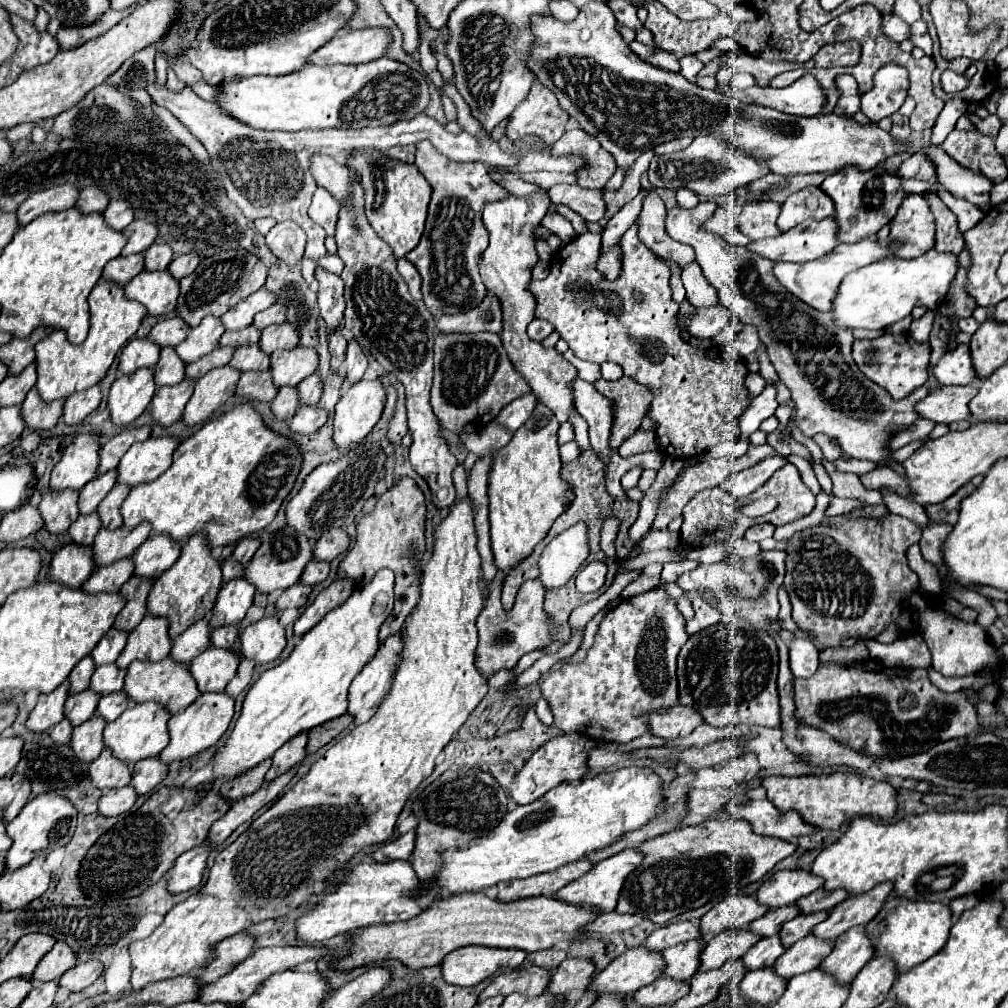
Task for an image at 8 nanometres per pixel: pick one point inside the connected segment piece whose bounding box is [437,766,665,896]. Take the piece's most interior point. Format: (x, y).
(569, 823)

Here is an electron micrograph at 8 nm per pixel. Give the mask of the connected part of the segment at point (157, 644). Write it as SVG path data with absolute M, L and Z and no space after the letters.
M145 616L143 622L129 632L127 644L121 652L121 656L115 660L115 664L125 670L133 660L149 660L159 662L169 656L171 640L167 634L167 620L165 618L153 618Z

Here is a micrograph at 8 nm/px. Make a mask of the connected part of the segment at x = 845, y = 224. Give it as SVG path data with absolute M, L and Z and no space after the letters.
M847 166L847 170L837 170L835 174L827 174L821 188L835 202L835 216L839 222L839 238L841 242L857 242L865 236L873 236L881 230L881 226L889 224L905 196L895 174L875 168L875 170L855 170L855 166Z

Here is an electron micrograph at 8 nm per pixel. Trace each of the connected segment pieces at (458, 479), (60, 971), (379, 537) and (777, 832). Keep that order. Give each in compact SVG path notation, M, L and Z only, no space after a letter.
M459 464L453 470L453 484L455 484L455 490L457 490L457 498L465 498L467 496L467 476L465 476L463 464Z
M57 942L53 946L53 950L37 964L31 978L41 980L41 982L49 982L49 980L61 978L75 964L77 964L77 958L75 958L75 954L71 954L71 946L67 946L65 942Z
M403 476L399 478L393 488L389 488L385 494L375 496L375 506L363 514L357 520L357 538L353 548L347 550L343 562L339 564L339 574L355 578L355 584L367 584L375 576L377 570L389 568L395 572L395 608L389 614L387 622L381 626L379 640L387 638L393 632L399 632L419 602L419 570L411 564L407 558L407 550L411 544L417 546L419 558L425 552L425 518L427 518L427 508L425 508L425 496L421 488L415 484L413 478Z
M757 798L749 800L747 804L731 802L727 806L725 816L731 818L741 818L753 824L753 830L763 836L773 836L781 840L791 840L799 836L811 836L821 832L821 828L815 828L807 824L797 810L787 810L779 812L775 804L771 804L767 798Z

